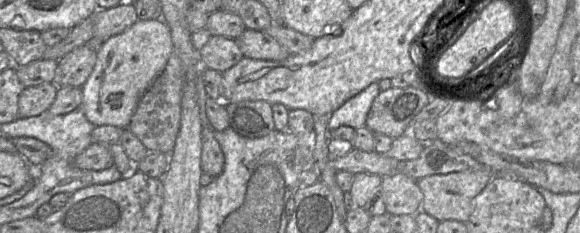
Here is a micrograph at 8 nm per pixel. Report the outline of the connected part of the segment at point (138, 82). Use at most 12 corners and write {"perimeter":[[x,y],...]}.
{"perimeter":[[161,19],[109,37],[81,87],[94,125],[127,128],[173,52]]}

